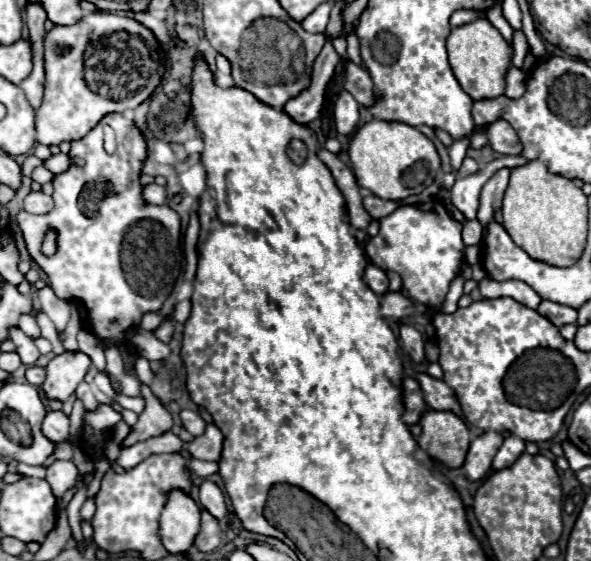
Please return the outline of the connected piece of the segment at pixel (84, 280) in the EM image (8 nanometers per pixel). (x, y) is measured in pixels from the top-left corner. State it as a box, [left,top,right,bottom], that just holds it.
[16,113,182,397]

